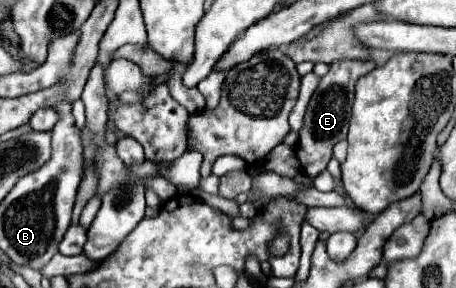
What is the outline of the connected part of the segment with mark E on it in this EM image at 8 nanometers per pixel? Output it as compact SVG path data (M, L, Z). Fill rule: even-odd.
M340 60L340 62L334 62L330 72L320 80L316 92L310 98L302 132L298 132L300 142L298 142L296 154L298 154L298 160L308 176L314 178L320 172L324 172L332 158L334 144L346 138L348 118L350 118L352 102L354 102L354 84L360 76L372 72L374 68L376 68L374 60Z

